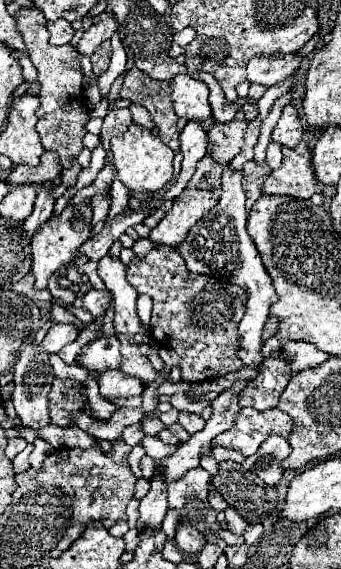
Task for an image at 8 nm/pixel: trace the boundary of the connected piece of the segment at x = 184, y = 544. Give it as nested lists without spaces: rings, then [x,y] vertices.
[[[183,521],[177,527],[175,543],[185,553],[199,553],[207,545],[207,539],[195,527],[191,527],[187,521]]]

